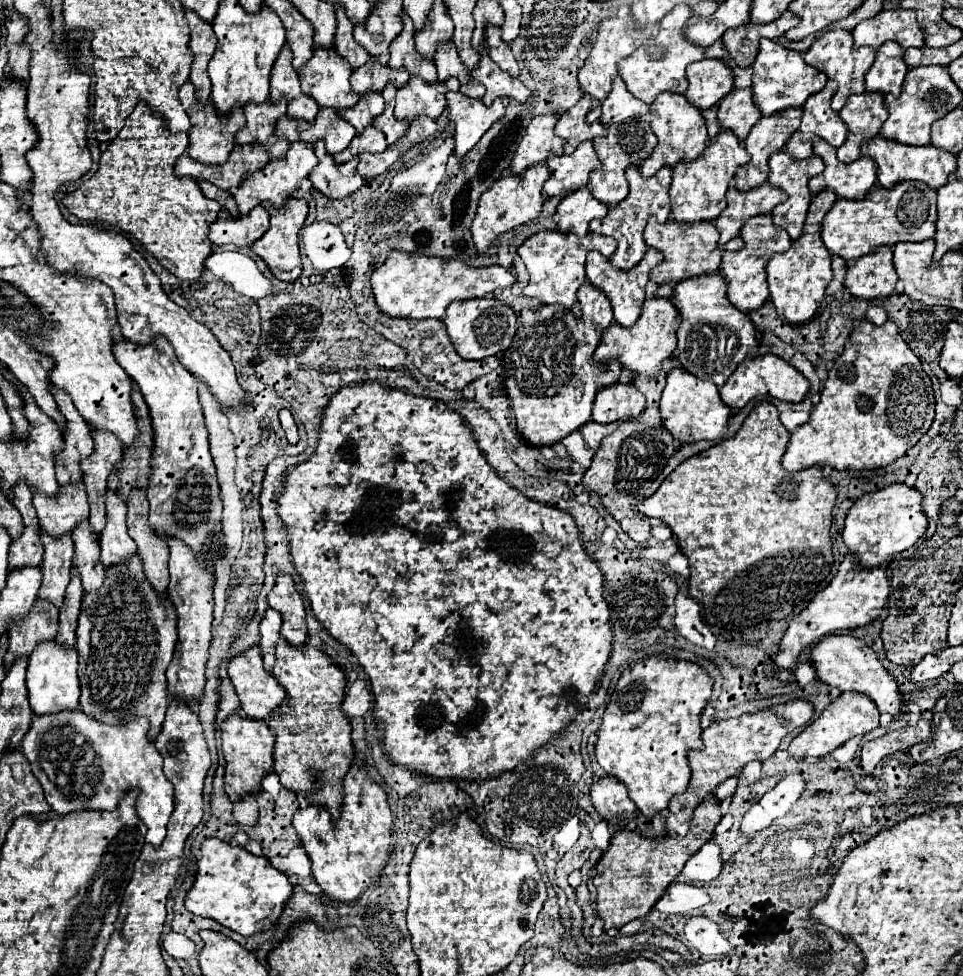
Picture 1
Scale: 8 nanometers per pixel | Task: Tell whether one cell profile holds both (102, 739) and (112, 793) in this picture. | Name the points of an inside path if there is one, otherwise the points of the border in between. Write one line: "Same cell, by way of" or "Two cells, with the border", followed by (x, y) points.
Same cell, by way of (112, 784)

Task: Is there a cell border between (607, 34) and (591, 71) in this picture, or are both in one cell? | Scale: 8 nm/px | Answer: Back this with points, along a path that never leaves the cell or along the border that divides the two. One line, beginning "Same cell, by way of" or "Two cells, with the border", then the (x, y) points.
Same cell, by way of (600, 52)

